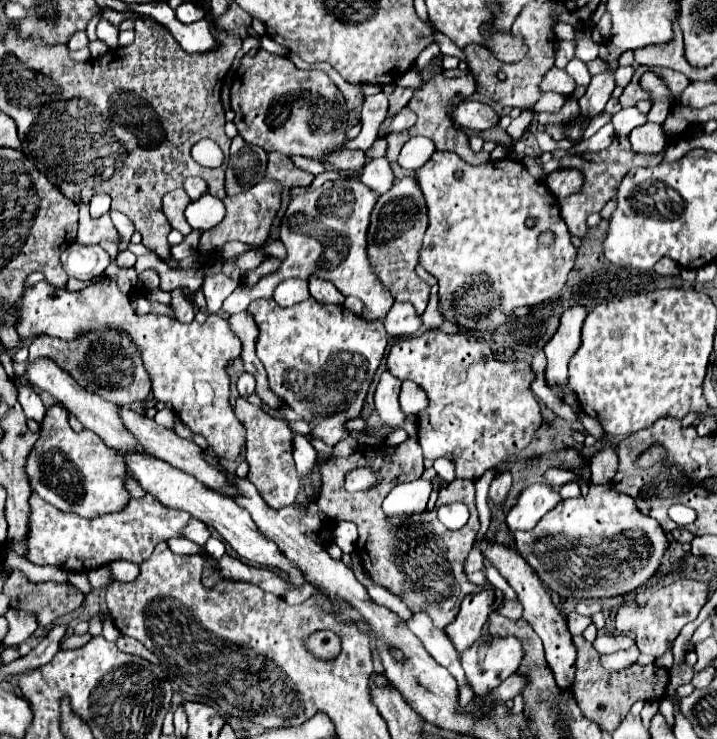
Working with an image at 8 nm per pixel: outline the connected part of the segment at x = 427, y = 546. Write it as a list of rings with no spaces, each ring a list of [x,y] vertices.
[[[407,438],[403,444],[399,444],[397,448],[389,450],[389,470],[387,470],[387,480],[383,480],[381,484],[377,484],[371,492],[367,494],[349,494],[345,488],[343,488],[343,482],[345,482],[345,472],[353,466],[359,466],[365,462],[365,450],[357,448],[349,458],[333,458],[333,460],[321,460],[323,468],[321,468],[321,496],[317,500],[319,508],[331,518],[331,520],[351,520],[357,524],[359,528],[359,540],[357,540],[357,556],[361,558],[365,570],[371,574],[371,578],[385,586],[389,592],[409,600],[409,608],[413,612],[419,612],[419,610],[433,610],[433,612],[427,612],[433,620],[433,624],[437,628],[445,628],[447,624],[451,624],[451,620],[455,620],[455,608],[459,608],[461,600],[479,590],[479,586],[471,584],[467,578],[465,578],[465,572],[463,572],[463,564],[465,564],[465,558],[467,554],[471,552],[471,546],[473,546],[473,540],[475,540],[475,534],[479,530],[479,516],[477,516],[477,508],[475,508],[475,486],[473,482],[465,480],[459,484],[463,484],[463,488],[459,488],[459,502],[467,504],[469,506],[469,512],[471,512],[471,518],[469,518],[469,524],[463,526],[461,530],[447,530],[439,518],[437,518],[437,512],[435,510],[425,510],[417,516],[385,516],[383,510],[381,510],[381,502],[383,498],[387,496],[387,492],[391,492],[391,488],[395,484],[401,484],[401,482],[407,482],[407,480],[417,480],[421,478],[423,474],[423,454],[421,454],[421,448],[419,448],[419,442],[417,438]]]

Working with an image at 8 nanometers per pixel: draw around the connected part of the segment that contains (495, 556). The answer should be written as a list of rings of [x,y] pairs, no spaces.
[[[485,540],[485,542],[481,542],[481,552],[505,576],[505,580],[509,582],[509,586],[515,590],[517,600],[523,604],[523,618],[531,624],[531,628],[543,640],[545,656],[547,656],[547,662],[551,666],[551,670],[553,670],[553,676],[555,676],[555,682],[557,682],[559,690],[571,690],[573,680],[575,680],[575,660],[577,660],[575,644],[571,640],[571,632],[567,628],[565,618],[561,616],[561,612],[551,602],[551,596],[543,588],[543,582],[533,572],[533,568],[519,556],[519,552],[515,548],[509,548],[509,546],[503,546],[503,544],[497,544],[497,542],[493,544],[493,542]]]

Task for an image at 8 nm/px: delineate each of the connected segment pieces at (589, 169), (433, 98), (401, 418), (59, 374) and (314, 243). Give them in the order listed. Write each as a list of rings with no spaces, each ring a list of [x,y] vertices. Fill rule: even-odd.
[[[615,136],[613,142],[609,144],[609,148],[601,150],[601,152],[585,152],[585,154],[573,154],[573,156],[565,156],[559,162],[559,170],[579,170],[583,174],[583,186],[579,192],[563,198],[559,202],[559,210],[563,220],[567,222],[567,228],[571,228],[571,234],[575,236],[583,236],[587,234],[587,216],[593,212],[601,212],[603,206],[615,196],[617,186],[621,184],[623,176],[633,168],[633,166],[655,166],[661,164],[665,158],[665,150],[659,154],[639,154],[631,150],[631,142],[629,136]]]
[[[463,66],[463,70],[443,70],[439,72],[439,76],[435,76],[435,80],[429,80],[425,84],[423,90],[415,92],[413,100],[409,102],[409,108],[417,114],[417,124],[411,128],[411,130],[405,130],[405,132],[395,132],[395,134],[389,134],[385,136],[389,148],[387,148],[387,158],[391,162],[397,160],[399,156],[399,150],[403,148],[403,144],[413,138],[413,136],[425,136],[425,138],[431,138],[437,146],[437,150],[443,150],[443,152],[455,152],[459,158],[467,160],[467,164],[485,164],[489,162],[489,154],[479,150],[479,152],[473,152],[469,148],[469,138],[463,130],[457,130],[455,128],[455,122],[451,120],[451,108],[455,108],[455,104],[467,100],[469,96],[473,96],[475,92],[475,78],[471,76],[471,72]],[[455,72],[455,76],[451,76]]]
[[[385,370],[375,390],[375,408],[385,424],[393,428],[403,428],[409,436],[417,436],[417,418],[407,418],[401,412],[399,388],[401,388],[401,380]]]
[[[37,360],[33,364],[27,366],[27,380],[33,388],[49,392],[51,396],[55,396],[67,410],[69,414],[73,414],[87,430],[93,430],[109,448],[117,450],[117,452],[145,452],[145,448],[135,442],[135,436],[131,436],[131,432],[127,432],[127,428],[123,428],[123,422],[119,420],[119,406],[111,404],[107,400],[103,400],[101,396],[95,396],[87,390],[83,390],[79,384],[75,384],[75,380],[71,380],[71,376],[67,376],[65,370],[61,370],[53,360]]]
[[[359,178],[325,182],[313,192],[295,196],[281,222],[281,240],[287,248],[287,258],[281,268],[251,288],[239,284],[239,288],[223,302],[223,312],[233,316],[247,310],[249,302],[255,298],[271,298],[279,280],[307,280],[311,274],[317,274],[319,278],[333,282],[343,296],[359,298],[365,304],[369,322],[383,320],[395,300],[391,292],[383,288],[379,276],[375,276],[371,260],[367,260],[367,228],[371,222],[371,208],[375,208],[377,198],[379,194],[367,188]]]

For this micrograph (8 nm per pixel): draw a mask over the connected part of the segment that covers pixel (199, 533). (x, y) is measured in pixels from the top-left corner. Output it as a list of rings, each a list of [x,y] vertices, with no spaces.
[[[191,518],[187,522],[187,526],[181,530],[181,536],[191,540],[191,542],[195,542],[195,544],[199,544],[199,546],[203,546],[207,542],[207,538],[211,536],[211,532],[209,532],[209,528],[201,520]]]

